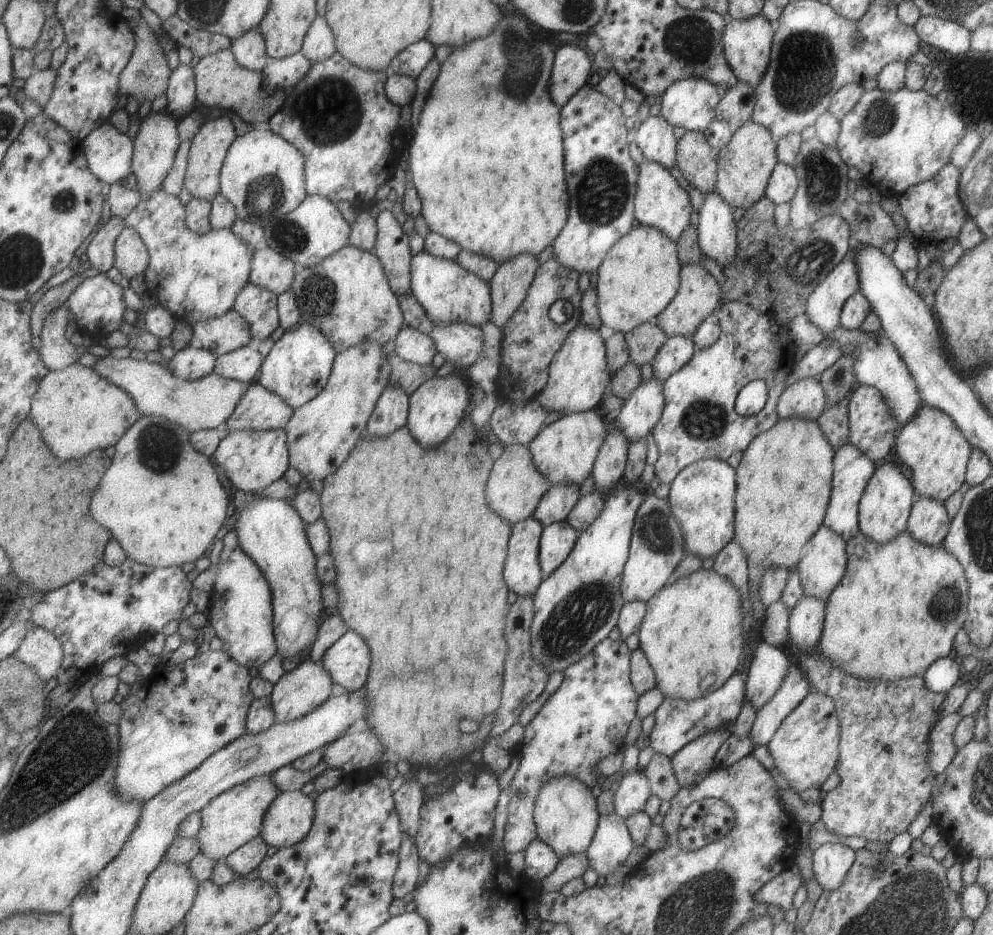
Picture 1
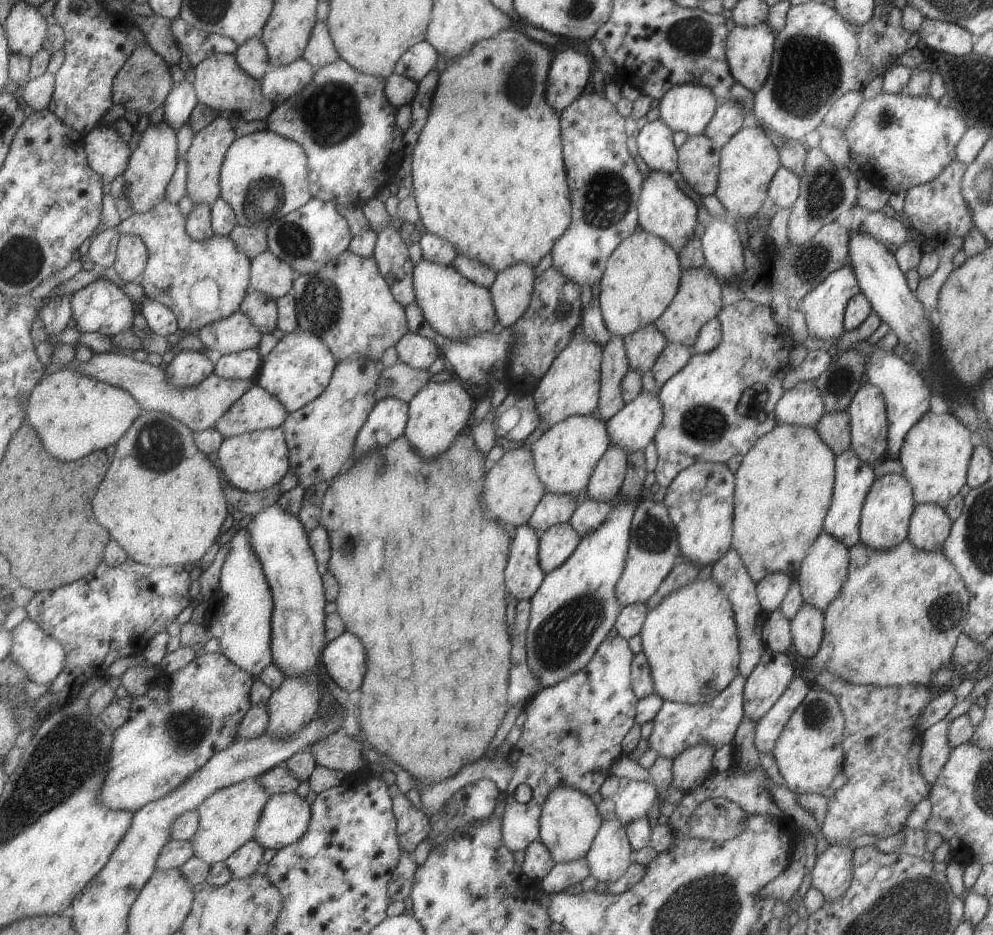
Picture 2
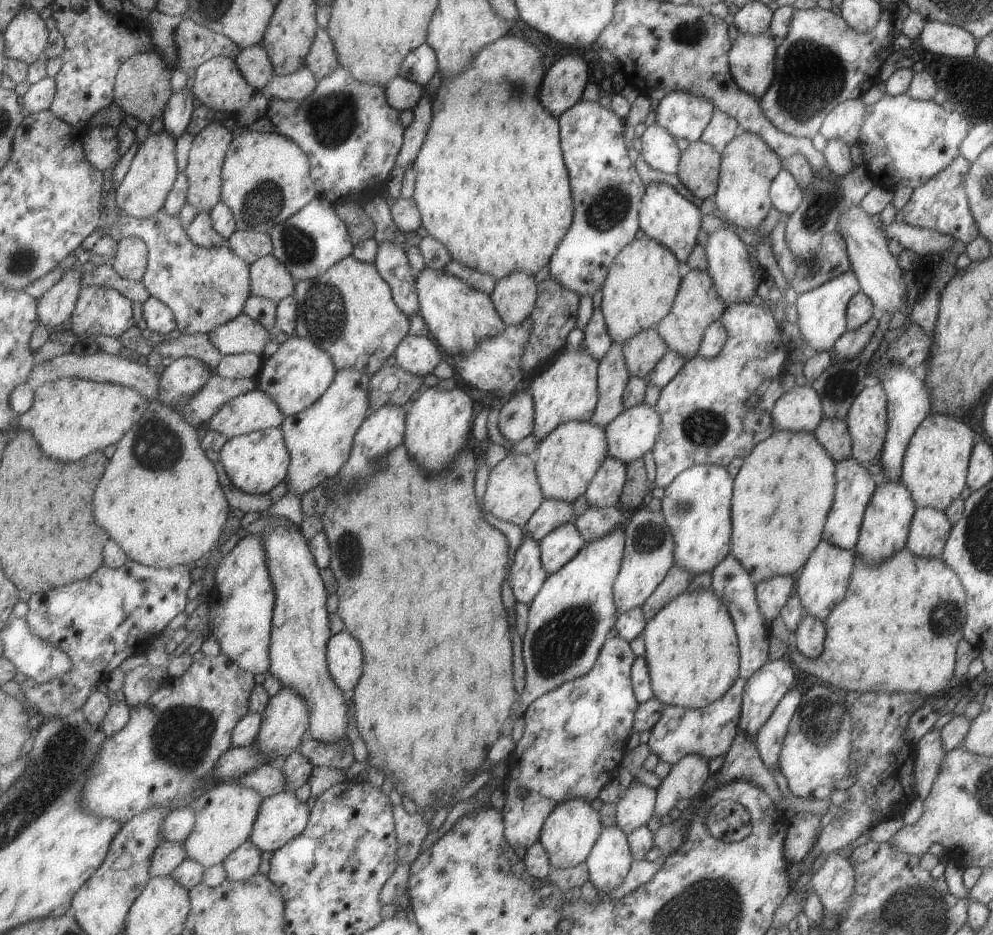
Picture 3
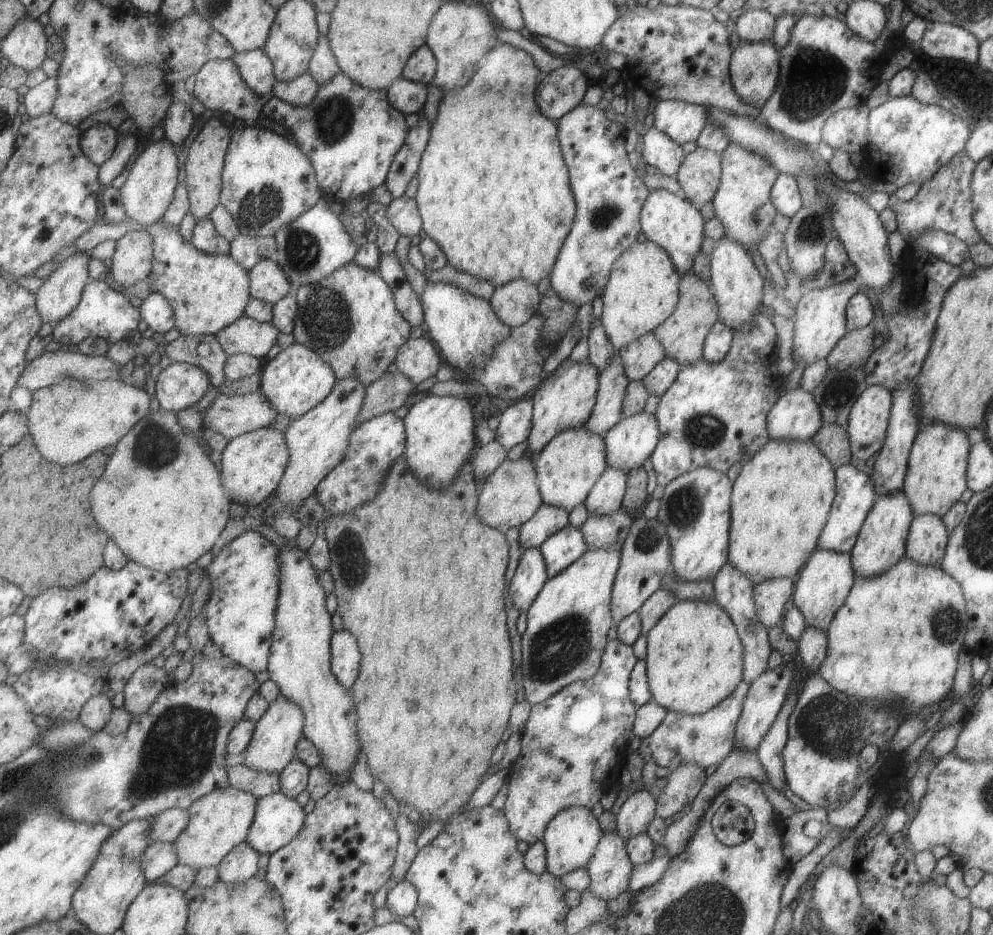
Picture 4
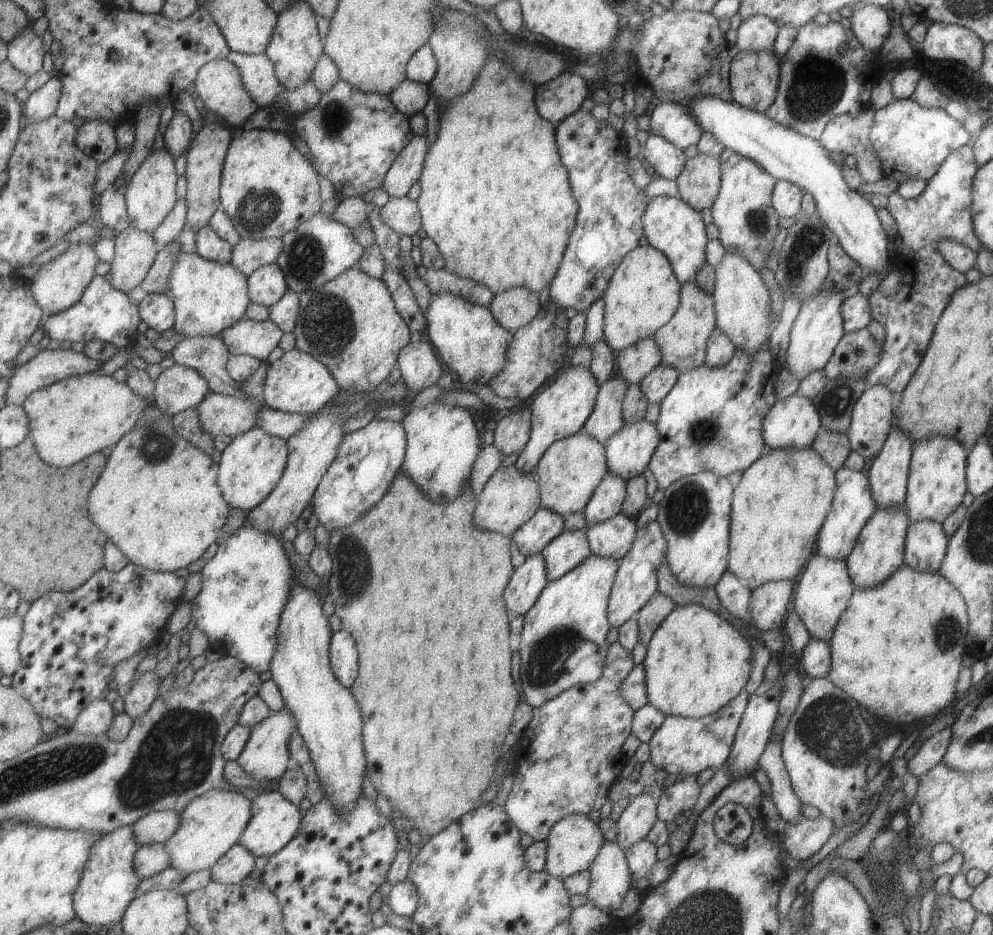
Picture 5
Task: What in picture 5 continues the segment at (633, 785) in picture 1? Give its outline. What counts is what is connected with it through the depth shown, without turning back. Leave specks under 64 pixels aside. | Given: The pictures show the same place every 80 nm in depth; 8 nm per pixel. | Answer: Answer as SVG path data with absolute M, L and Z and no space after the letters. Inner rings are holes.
M644 792L628 800L616 821L616 842L623 851L646 838L656 821L656 800Z

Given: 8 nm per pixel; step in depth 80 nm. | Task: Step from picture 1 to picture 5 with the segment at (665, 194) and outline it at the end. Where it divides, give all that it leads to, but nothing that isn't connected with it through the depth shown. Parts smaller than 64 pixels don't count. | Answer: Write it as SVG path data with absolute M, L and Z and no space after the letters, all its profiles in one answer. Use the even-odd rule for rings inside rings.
M653 196L641 216L644 241L665 254L679 285L695 279L695 272L705 264L705 226L697 210L690 208L677 196Z

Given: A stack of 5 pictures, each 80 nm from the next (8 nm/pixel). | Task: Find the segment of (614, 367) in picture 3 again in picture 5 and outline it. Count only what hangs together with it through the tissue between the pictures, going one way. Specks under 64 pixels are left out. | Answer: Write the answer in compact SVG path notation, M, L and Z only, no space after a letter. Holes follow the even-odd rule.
M616 372L607 382L599 385L593 411L581 429L603 447L607 444L609 436L624 426L621 410L627 385Z

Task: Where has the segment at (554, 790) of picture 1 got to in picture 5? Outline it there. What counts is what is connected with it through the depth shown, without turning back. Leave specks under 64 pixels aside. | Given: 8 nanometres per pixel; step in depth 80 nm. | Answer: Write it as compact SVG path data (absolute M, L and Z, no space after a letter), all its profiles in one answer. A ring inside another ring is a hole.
M575 812L559 818L551 826L549 834L545 838L547 849L544 871L555 879L563 881L577 872L588 870L603 840L597 824L587 815Z

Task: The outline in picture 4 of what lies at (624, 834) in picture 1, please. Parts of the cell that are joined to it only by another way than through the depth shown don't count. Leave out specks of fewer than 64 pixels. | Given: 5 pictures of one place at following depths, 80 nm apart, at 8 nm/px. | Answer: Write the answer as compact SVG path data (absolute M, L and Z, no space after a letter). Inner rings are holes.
M616 832L603 834L585 868L590 879L588 888L597 898L611 900L626 891L633 866L621 836Z

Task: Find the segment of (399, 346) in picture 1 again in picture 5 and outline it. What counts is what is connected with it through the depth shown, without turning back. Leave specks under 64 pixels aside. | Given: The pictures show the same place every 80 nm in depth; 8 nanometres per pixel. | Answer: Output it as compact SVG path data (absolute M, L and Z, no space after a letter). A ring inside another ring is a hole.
M425 337L421 341L405 344L399 350L396 363L401 373L400 380L405 382L408 391L416 393L435 385L445 370L434 347Z

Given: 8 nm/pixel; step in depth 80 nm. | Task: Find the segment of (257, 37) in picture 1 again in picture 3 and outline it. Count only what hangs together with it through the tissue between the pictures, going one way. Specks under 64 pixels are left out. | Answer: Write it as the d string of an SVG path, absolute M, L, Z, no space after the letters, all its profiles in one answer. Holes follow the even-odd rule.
M255 44L245 49L233 59L240 70L240 74L247 80L249 86L261 91L274 74L271 62L261 44Z

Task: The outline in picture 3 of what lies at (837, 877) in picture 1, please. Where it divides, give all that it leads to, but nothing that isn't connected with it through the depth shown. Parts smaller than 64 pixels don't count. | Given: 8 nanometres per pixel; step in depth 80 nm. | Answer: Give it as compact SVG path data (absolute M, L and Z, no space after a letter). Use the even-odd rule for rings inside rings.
M840 851L829 852L825 856L825 862L813 873L809 882L823 910L837 914L847 910L847 906L851 904L855 884L853 868Z

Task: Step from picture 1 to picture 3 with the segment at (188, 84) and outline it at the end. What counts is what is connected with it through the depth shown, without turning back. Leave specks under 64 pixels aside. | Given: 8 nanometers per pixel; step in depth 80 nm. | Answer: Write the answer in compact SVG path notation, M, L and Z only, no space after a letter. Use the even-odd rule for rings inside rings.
M191 88L175 89L162 118L167 132L175 138L187 133L189 124L193 122L195 107L196 101Z

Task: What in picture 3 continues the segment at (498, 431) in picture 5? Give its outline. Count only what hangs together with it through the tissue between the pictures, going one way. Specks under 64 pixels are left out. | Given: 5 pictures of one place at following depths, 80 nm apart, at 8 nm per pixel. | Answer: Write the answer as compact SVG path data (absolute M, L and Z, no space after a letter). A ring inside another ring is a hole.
M526 390L515 392L499 410L497 428L509 443L517 443L534 428L534 409L532 394Z

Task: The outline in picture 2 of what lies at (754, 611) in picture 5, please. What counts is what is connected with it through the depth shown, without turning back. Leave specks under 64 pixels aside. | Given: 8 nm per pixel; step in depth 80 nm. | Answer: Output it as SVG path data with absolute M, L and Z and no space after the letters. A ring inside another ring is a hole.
M773 572L756 583L756 598L765 615L779 608L791 581L787 574Z

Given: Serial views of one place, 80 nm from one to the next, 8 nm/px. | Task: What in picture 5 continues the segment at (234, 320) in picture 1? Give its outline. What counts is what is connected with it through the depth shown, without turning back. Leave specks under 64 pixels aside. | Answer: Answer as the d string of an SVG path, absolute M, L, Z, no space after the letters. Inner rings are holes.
M242 318L221 333L221 341L230 355L248 355L261 362L277 347L281 330L270 322Z

